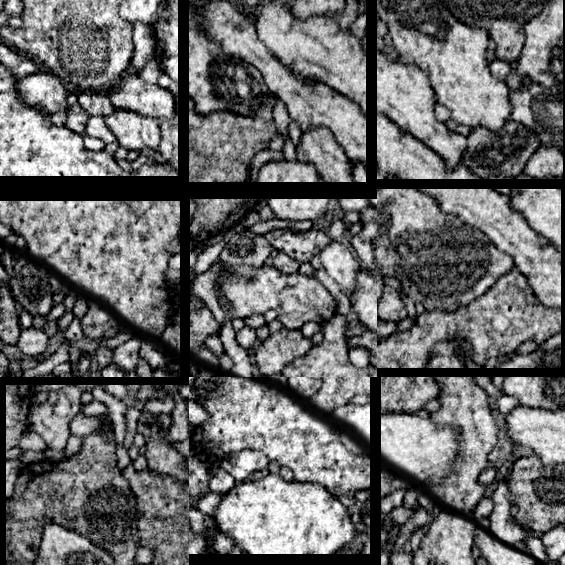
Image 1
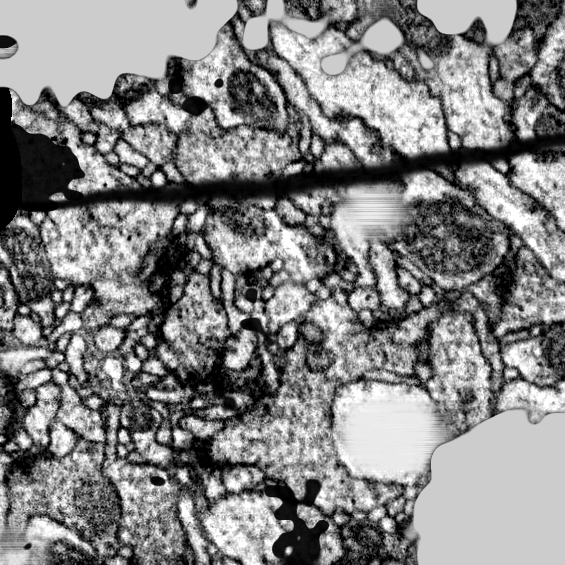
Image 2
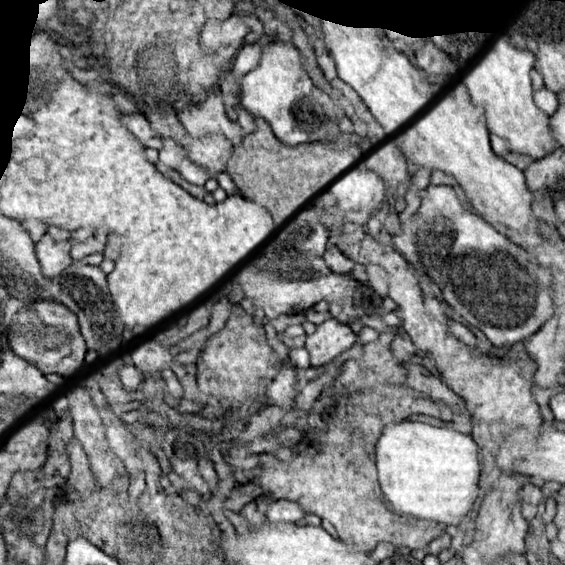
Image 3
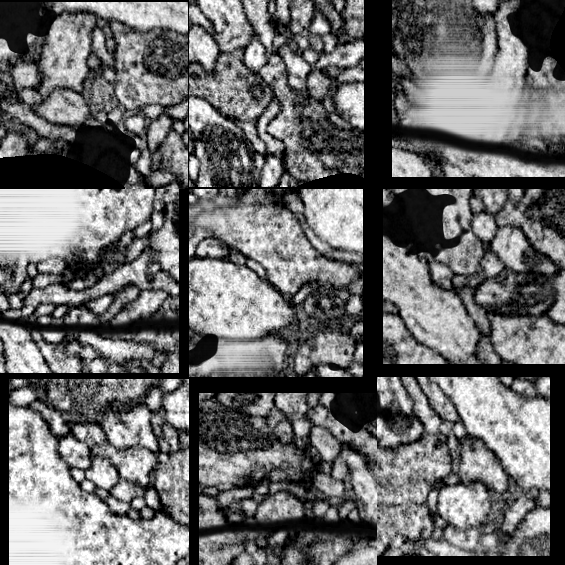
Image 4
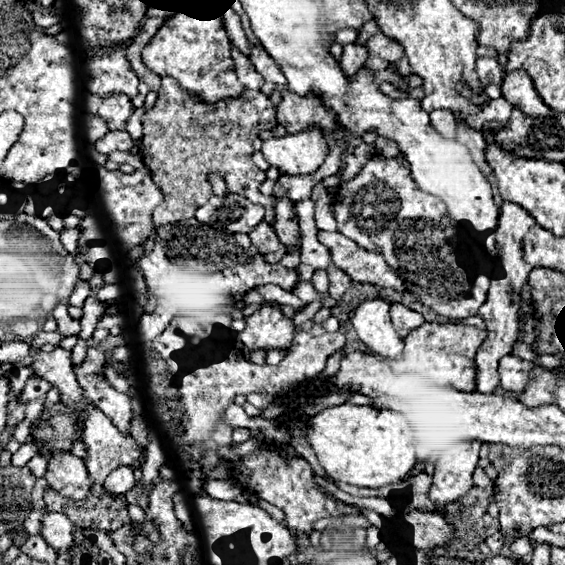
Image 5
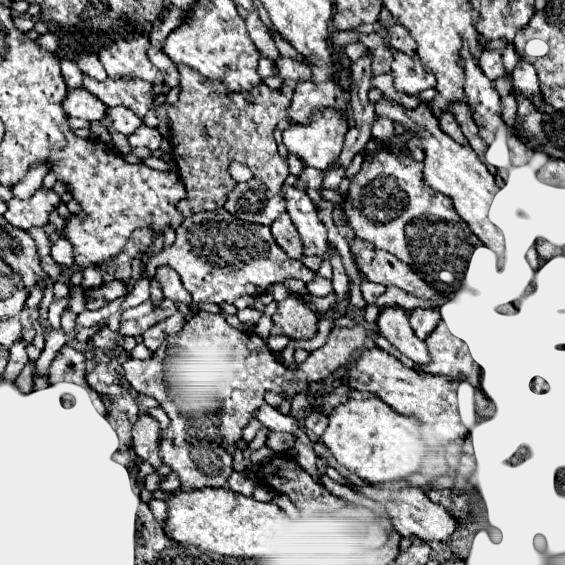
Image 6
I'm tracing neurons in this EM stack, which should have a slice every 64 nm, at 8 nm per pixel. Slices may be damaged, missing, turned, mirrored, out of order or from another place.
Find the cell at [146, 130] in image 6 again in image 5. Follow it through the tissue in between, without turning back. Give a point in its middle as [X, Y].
[114, 141]

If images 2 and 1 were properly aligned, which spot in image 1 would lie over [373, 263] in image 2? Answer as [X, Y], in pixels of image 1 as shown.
[369, 310]

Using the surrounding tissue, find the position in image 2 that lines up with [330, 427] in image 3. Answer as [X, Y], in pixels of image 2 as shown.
[288, 392]

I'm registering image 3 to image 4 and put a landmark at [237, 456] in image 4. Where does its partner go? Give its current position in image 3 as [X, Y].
[288, 286]

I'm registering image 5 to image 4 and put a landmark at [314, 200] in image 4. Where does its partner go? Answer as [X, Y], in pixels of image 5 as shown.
[326, 445]

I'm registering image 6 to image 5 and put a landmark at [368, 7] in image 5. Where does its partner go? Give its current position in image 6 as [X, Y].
[381, 4]

